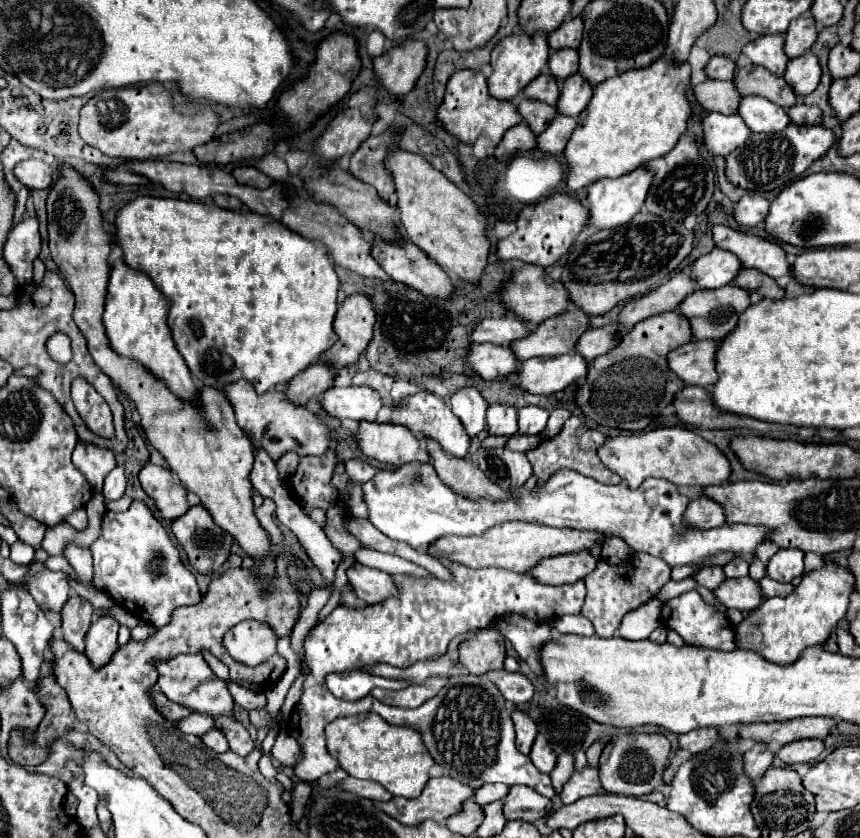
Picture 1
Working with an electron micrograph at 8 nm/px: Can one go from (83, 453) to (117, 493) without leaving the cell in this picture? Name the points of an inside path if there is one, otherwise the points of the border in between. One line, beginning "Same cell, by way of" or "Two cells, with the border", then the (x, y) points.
Two cells, with the border (102, 493), (106, 476), (116, 468), (120, 459)

